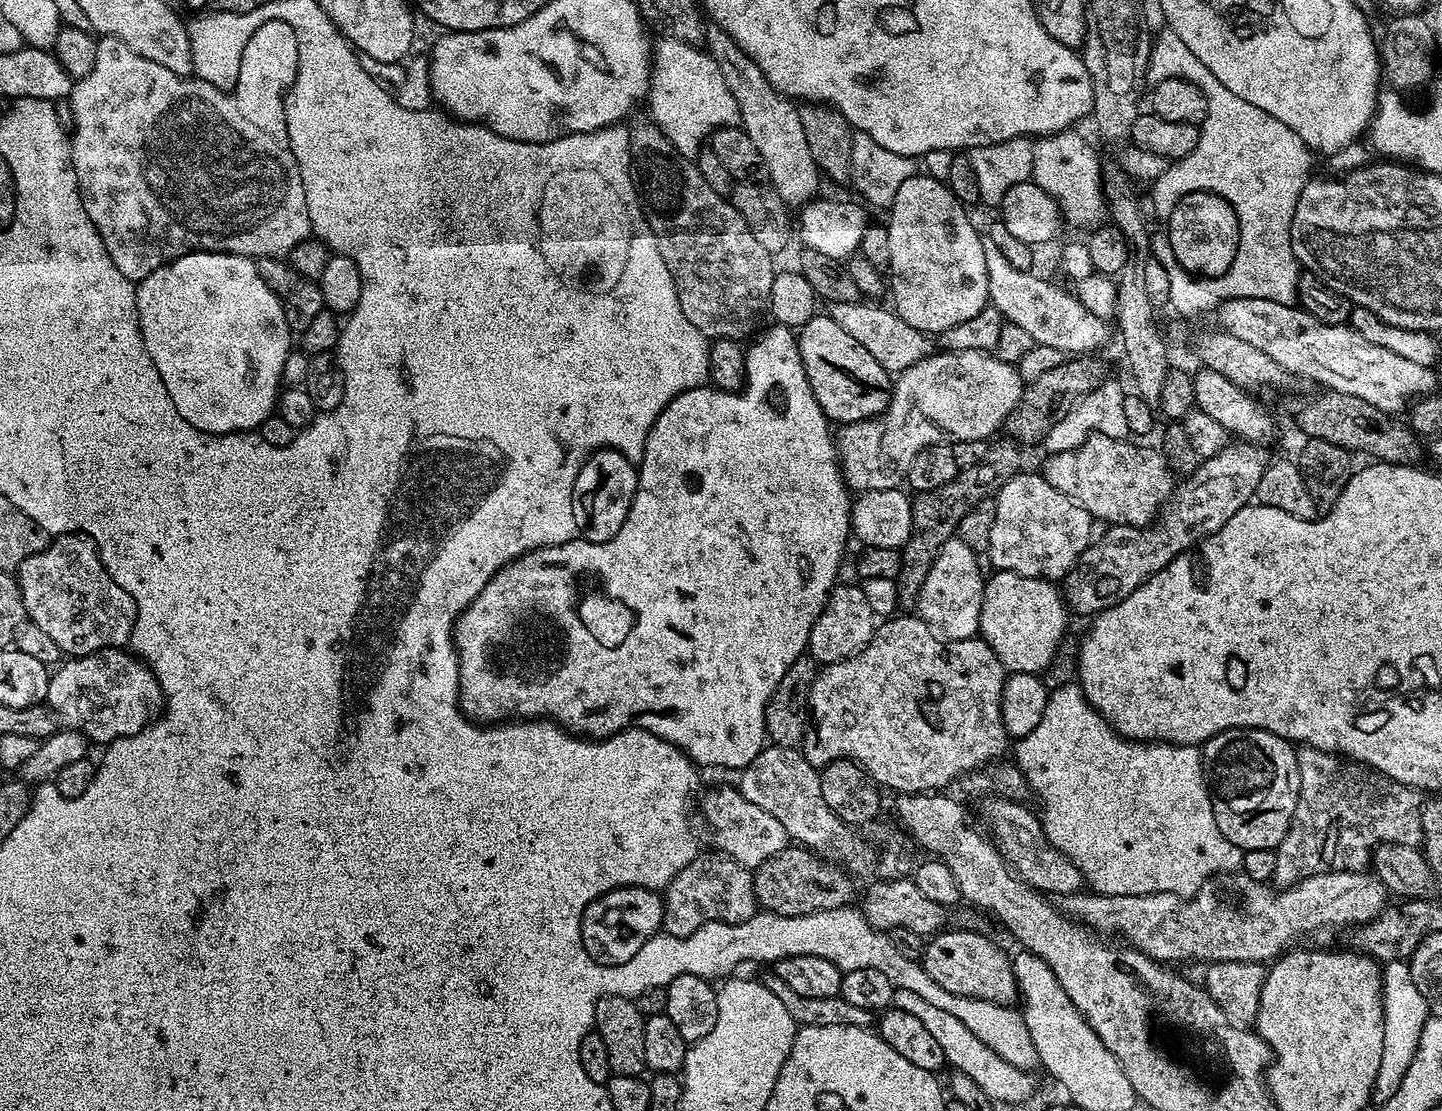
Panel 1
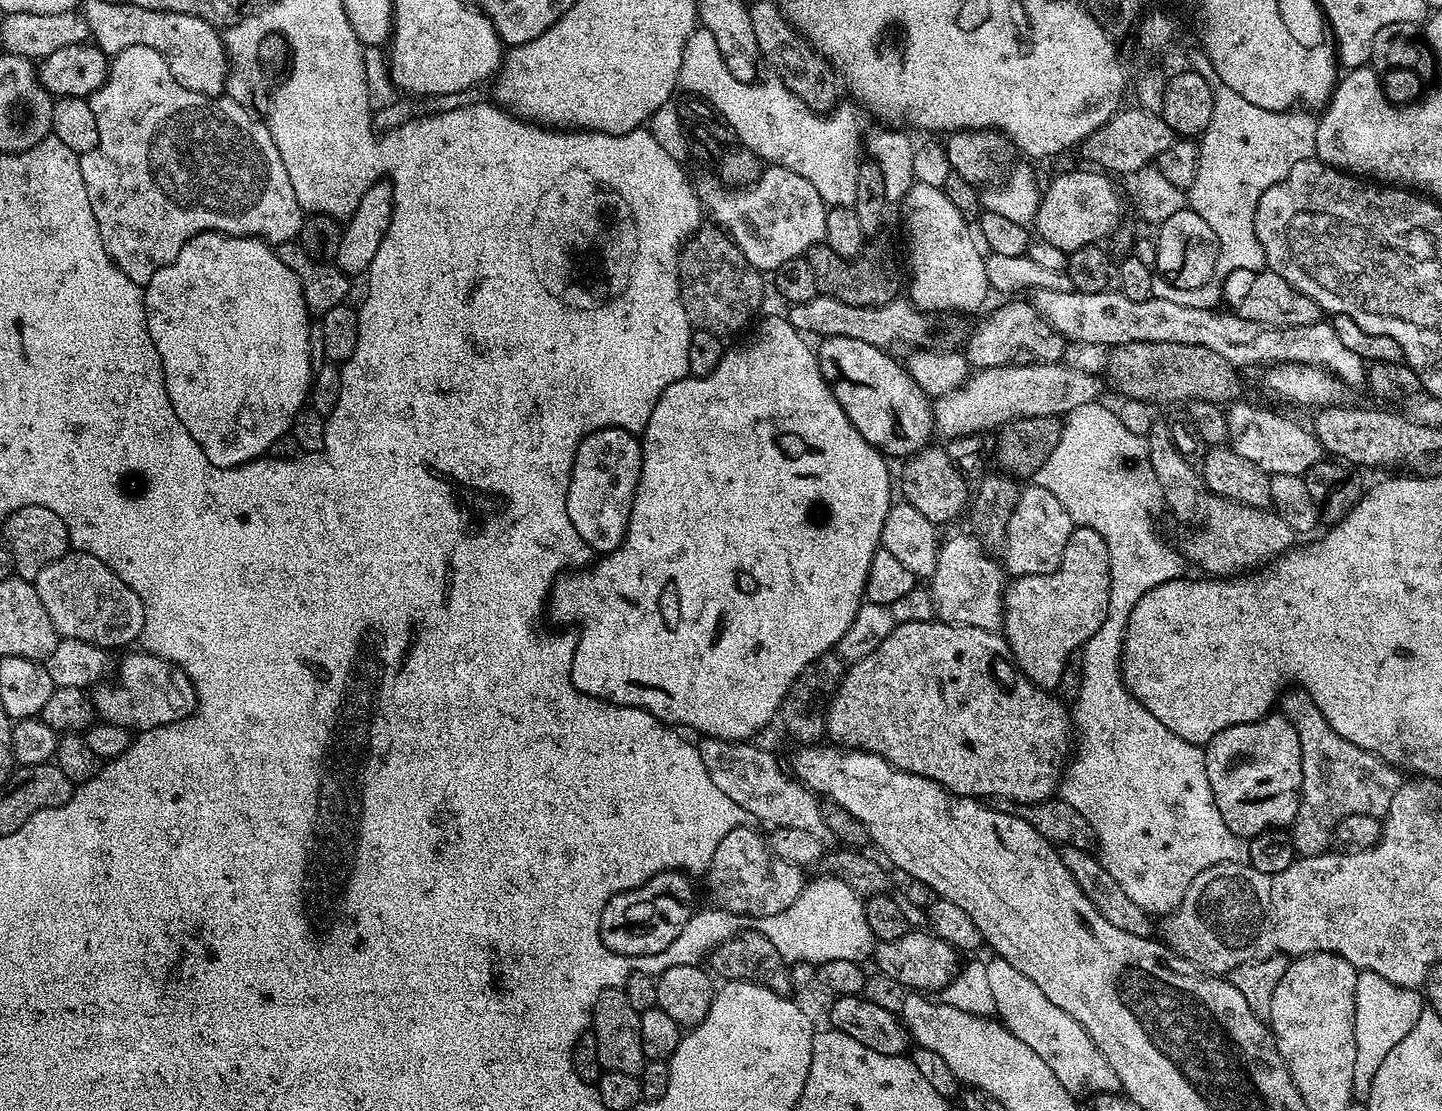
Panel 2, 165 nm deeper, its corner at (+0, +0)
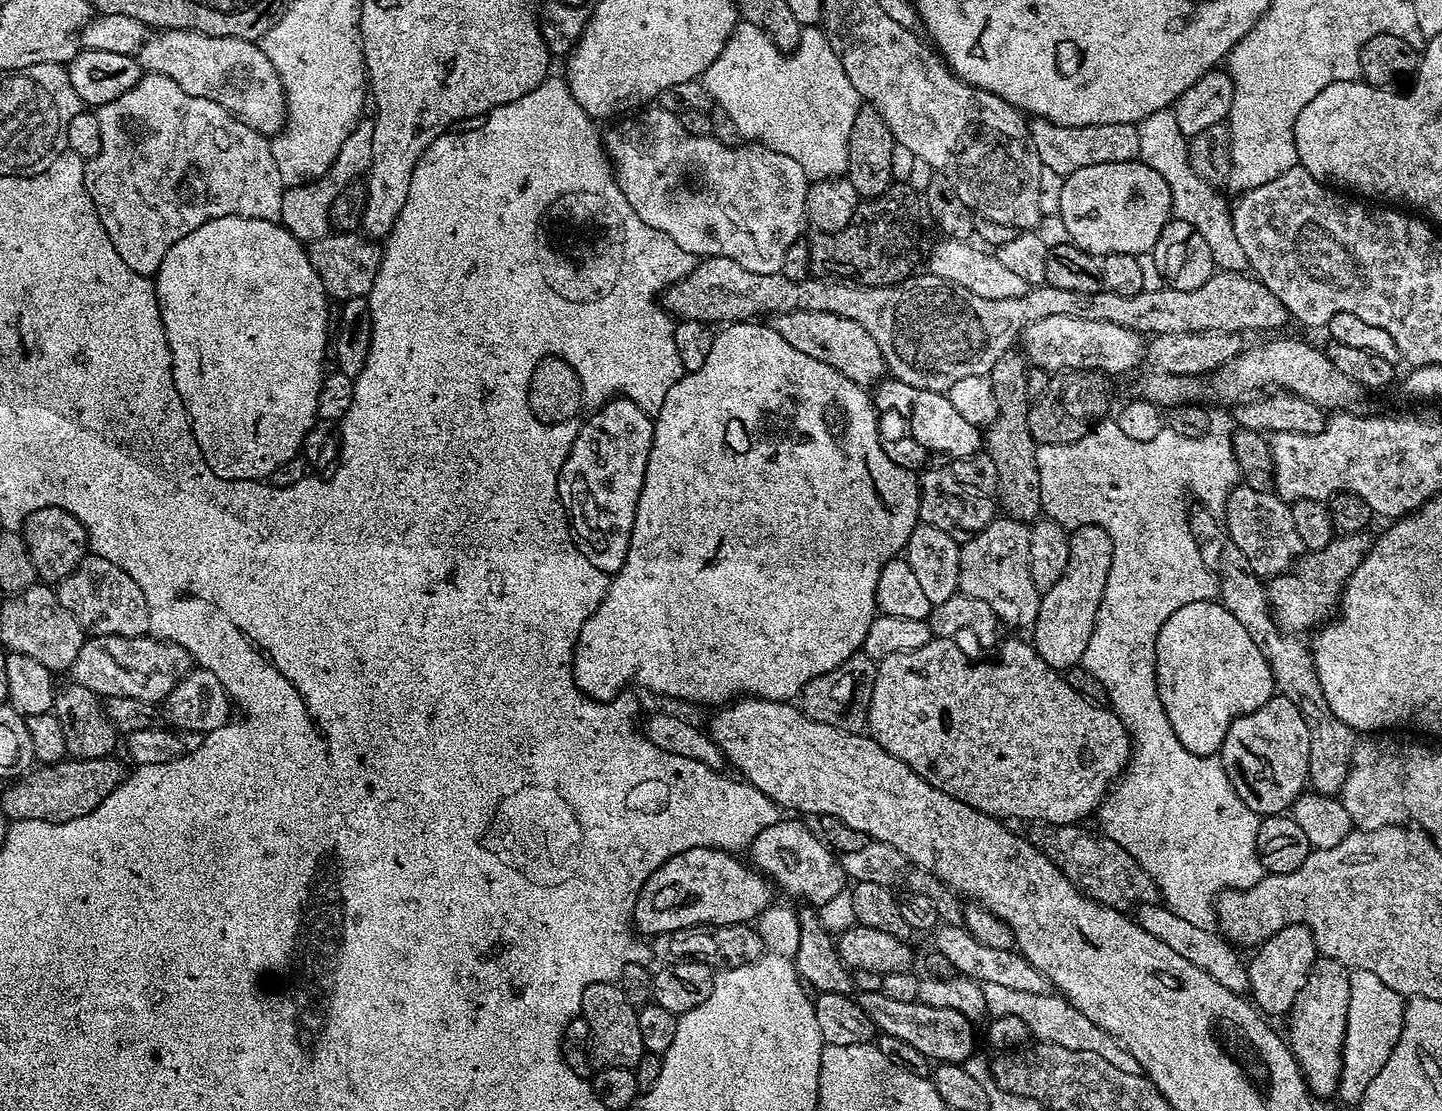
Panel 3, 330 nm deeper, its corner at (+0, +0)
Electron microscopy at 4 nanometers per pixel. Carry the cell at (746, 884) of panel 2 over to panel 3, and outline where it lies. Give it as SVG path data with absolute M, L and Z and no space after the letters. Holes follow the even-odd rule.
M781 818L777 820L774 826L766 826L766 830L762 830L762 834L758 834L758 838L754 838L750 849L750 855L752 855L752 860L750 859L751 867L755 868L761 876L771 881L779 891L781 888L786 895L793 896L796 900L804 900L800 902L808 906L823 906L826 902L837 899L843 893L840 891L843 890L844 884L846 888L844 871L840 865L837 853L833 852L815 831L812 833L800 821L803 819L792 819L796 820Z

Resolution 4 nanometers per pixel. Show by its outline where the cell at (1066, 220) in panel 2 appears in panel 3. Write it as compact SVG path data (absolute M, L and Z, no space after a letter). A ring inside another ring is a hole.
M1139 158L1130 162L1101 162L1098 166L1086 166L1082 170L1074 170L1074 174L1063 177L1061 184L1064 185L1060 188L1060 218L1064 221L1065 230L1068 231L1067 239L1077 248L1097 258L1103 258L1110 254L1130 254L1143 257L1145 254L1151 253L1152 249L1156 247L1162 230L1167 226L1169 220L1173 219L1170 187L1161 174L1144 164Z

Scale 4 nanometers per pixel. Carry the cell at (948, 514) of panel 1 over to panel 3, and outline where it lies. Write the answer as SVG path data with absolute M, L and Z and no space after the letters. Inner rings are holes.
M1053 372L1046 392L1028 405L1030 434L1037 445L1075 444L1083 441L1088 427L1104 416L1108 408L1105 377L1098 372Z

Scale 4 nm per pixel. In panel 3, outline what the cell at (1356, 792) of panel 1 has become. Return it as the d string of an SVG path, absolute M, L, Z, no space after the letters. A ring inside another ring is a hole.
M1200 506L1189 515L1188 525L1194 534L1196 543L1200 545L1200 557L1208 571L1218 577L1218 600L1223 604L1226 610L1230 610L1230 614L1234 614L1234 618L1238 618L1238 622L1242 622L1242 626L1246 626L1246 634L1250 634L1250 638L1254 642L1254 646L1258 646L1258 650L1262 650L1262 654L1266 658L1266 662L1272 671L1272 683L1275 691L1281 696L1290 698L1290 702L1294 702L1294 706L1298 706L1298 710L1302 714L1302 718L1306 722L1306 726L1310 730L1310 758L1308 759L1308 779L1311 787L1319 792L1322 796L1336 796L1341 791L1348 777L1348 765L1352 763L1352 750L1358 743L1357 733L1352 731L1350 726L1346 726L1346 722L1342 722L1338 718L1334 718L1334 714L1330 710L1330 706L1326 702L1326 698L1322 694L1322 682L1318 682L1318 674L1316 667L1312 661L1312 653L1309 645L1304 644L1299 635L1285 632L1284 629L1278 627L1276 619L1272 617L1272 613L1268 606L1268 594L1265 585L1262 583L1261 577L1255 576L1249 570L1246 558L1242 554L1242 550L1238 550L1238 546L1234 542L1234 538L1230 538L1227 527L1207 508Z

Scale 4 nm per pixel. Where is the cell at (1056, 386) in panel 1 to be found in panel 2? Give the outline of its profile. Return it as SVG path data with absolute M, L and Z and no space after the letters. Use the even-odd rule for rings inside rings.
M1186 342L1118 344L1111 349L1106 372L1120 387L1119 395L1130 400L1146 400L1157 405L1172 404L1175 400L1205 400L1227 406L1241 399L1237 365L1206 346L1190 346Z

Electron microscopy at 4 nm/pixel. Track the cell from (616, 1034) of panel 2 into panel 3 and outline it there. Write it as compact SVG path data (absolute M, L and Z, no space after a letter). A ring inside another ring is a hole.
M598 982L594 986L586 986L580 1010L586 1010L582 1023L588 1027L588 1036L592 1039L592 1056L597 1060L597 1065L601 1069L610 1067L635 1069L645 1054L639 1029L638 1010L633 1004L626 1002L626 994L622 994L619 983Z

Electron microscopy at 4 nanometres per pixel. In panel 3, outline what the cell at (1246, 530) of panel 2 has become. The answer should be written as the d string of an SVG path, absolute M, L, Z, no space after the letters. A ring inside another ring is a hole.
M1368 534L1337 535L1330 542L1330 546L1301 555L1291 570L1271 577L1266 584L1268 606L1278 627L1285 632L1304 634L1307 628L1312 630L1325 623L1337 611L1344 584L1358 566L1358 562L1362 562L1368 549L1372 547L1372 542L1373 537Z

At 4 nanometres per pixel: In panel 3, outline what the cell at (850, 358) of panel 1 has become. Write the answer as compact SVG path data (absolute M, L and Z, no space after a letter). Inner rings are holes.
M885 378L875 385L874 403L877 413L893 412L908 423L908 432L928 452L937 452L940 456L948 456L949 461L966 458L966 454L981 451L982 432L977 425L966 422L962 414L950 402L947 394L934 390L922 390L918 386L910 386L895 378Z

